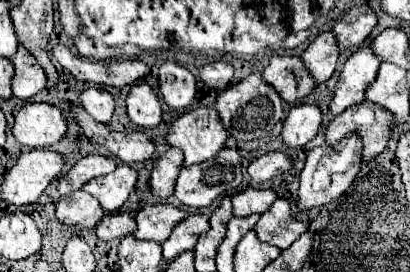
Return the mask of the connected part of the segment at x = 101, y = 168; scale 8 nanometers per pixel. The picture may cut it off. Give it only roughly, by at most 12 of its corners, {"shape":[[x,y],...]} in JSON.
{"shape":[[102,155],[80,159],[58,179],[66,197],[90,179],[112,173],[114,159]]}

